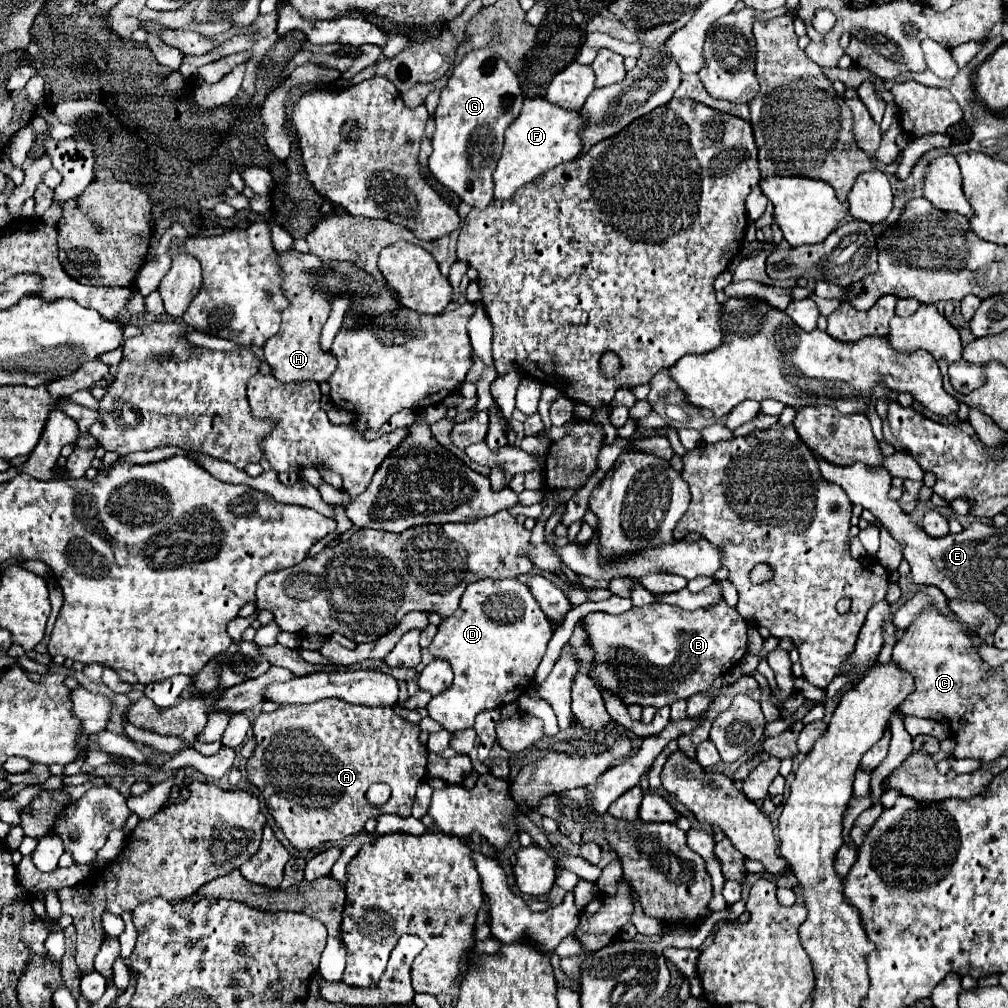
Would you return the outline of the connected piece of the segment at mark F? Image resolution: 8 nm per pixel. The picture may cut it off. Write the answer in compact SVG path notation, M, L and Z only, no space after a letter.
M527 98L519 118L505 132L503 156L495 168L495 198L507 200L517 188L545 174L547 170L575 160L583 150L581 130L587 126L587 118L579 110L567 110L551 104L545 98Z

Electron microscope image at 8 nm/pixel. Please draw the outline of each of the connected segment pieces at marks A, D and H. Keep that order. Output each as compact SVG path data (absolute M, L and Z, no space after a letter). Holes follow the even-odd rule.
M325 698L315 704L289 704L271 714L259 714L253 720L253 732L257 748L247 762L247 778L261 788L271 816L297 850L309 850L321 842L339 842L347 836L355 836L363 832L369 818L381 814L409 816L415 788L425 778L427 750L419 746L419 726L395 716L391 708L363 708L339 698ZM373 782L391 786L391 798L381 808L373 808L365 800L365 792Z
M483 578L469 584L457 612L439 624L429 646L431 656L447 660L455 674L451 688L427 704L429 716L445 730L455 732L471 728L479 712L515 702L533 686L535 670L551 636L549 620L521 580Z
M285 250L275 254L279 272L281 272L281 288L283 296L289 300L289 308L283 312L283 324L281 330L267 340L263 346L265 352L265 362L273 368L275 378L283 382L297 382L297 380L315 380L315 382L325 382L331 372L335 370L335 358L329 352L321 352L319 348L319 334L323 324L329 318L331 304L325 298L325 294L315 288L313 280L315 272L319 268L321 258L315 254L301 254L297 250Z

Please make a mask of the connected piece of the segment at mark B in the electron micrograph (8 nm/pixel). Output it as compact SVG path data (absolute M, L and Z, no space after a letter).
M725 600L697 610L683 610L679 606L653 602L641 608L633 606L623 614L587 614L581 624L595 654L593 662L587 666L587 676L595 682L597 688L619 696L625 706L639 704L661 708L671 706L681 698L687 700L689 696L709 688L717 674L725 674L747 654L747 622Z

